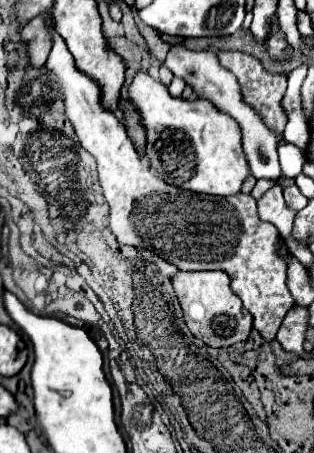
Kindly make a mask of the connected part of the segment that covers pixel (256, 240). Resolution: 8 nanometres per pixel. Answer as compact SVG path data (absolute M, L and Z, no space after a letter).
M52 31L52 39L54 39L54 47L46 61L46 69L56 75L56 81L64 95L66 115L76 129L80 145L88 153L92 153L98 161L100 185L110 205L110 229L116 235L116 239L124 245L148 249L164 257L172 265L176 265L180 271L212 271L212 269L226 271L232 279L232 291L242 299L244 309L250 311L250 315L254 317L254 329L262 335L262 339L272 343L276 339L276 331L282 325L286 313L294 307L294 299L286 287L286 261L280 255L278 229L272 223L266 223L258 217L256 199L252 199L250 195L244 195L244 193L238 193L232 197L202 195L202 193L168 185L166 181L162 181L160 175L152 173L148 163L136 153L118 117L100 105L100 87L90 77L86 77L76 69L74 57L70 55L64 39L56 31Z

